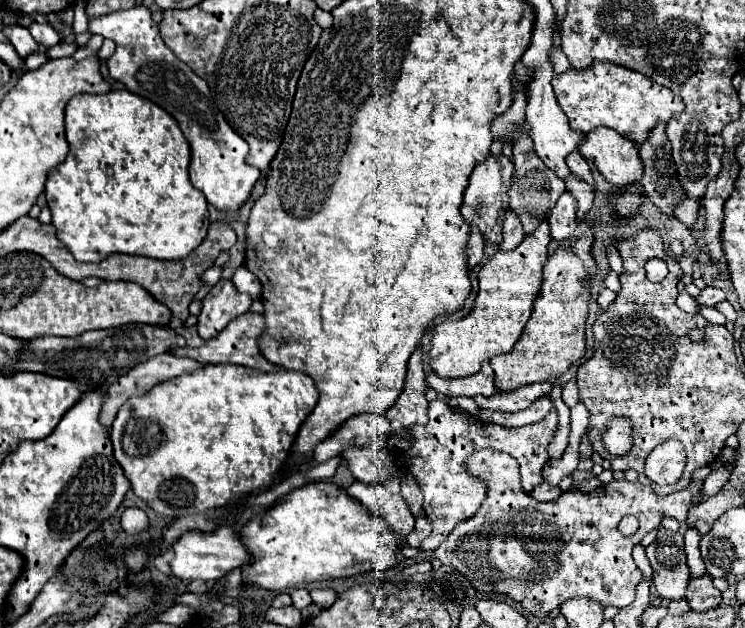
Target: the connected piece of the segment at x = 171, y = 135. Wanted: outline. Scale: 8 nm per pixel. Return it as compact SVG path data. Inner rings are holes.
M128 92L78 94L66 106L68 158L50 170L46 200L52 210L56 238L80 262L100 262L112 252L134 254L156 260L182 260L206 238L210 226L206 196L188 178L190 146L178 122L154 102Z

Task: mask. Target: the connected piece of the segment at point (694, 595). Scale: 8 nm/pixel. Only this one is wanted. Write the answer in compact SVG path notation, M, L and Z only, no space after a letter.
M710 574L690 580L690 586L686 590L686 602L692 606L692 610L704 612L710 608L718 608L720 600L722 600L720 590L714 588Z

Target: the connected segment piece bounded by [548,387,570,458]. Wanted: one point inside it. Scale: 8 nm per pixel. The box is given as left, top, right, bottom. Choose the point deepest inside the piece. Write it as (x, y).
(556, 448)

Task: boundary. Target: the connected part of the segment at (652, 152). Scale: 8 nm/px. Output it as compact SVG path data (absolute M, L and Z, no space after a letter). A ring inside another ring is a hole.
M654 126L654 132L650 132L650 138L638 146L638 152L644 162L644 192L666 216L672 216L670 210L674 208L674 202L682 198L682 190L674 174L670 142L664 128L666 126Z

